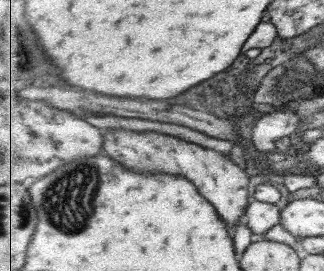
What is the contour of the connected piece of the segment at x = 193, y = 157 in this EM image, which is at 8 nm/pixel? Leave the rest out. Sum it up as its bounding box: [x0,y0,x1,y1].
[106,131,250,227]

